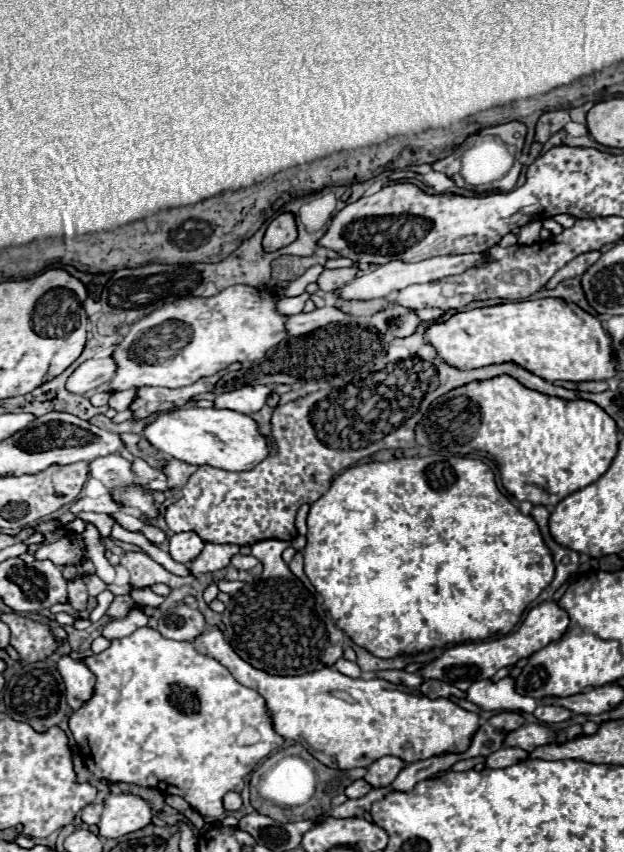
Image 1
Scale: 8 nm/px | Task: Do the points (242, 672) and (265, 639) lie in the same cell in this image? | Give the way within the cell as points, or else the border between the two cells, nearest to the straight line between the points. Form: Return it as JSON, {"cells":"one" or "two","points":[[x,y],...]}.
{"cells":"two","points":[[224,632],[233,650],[242,659],[245,659],[245,662],[252,664],[259,670],[265,670],[269,674],[288,676]]}

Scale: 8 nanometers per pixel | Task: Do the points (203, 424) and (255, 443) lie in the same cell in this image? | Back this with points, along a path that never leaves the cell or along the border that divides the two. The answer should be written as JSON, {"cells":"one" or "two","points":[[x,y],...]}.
{"cells":"one","points":[[231,435]]}

